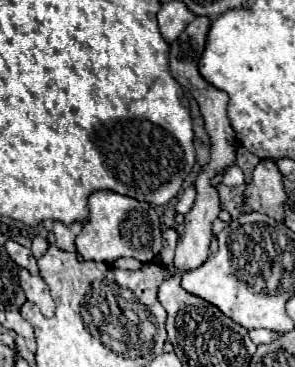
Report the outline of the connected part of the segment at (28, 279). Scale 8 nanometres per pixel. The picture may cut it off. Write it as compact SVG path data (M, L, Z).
M21 270L19 278L21 278L21 288L23 288L27 300L35 302L39 306L39 310L43 312L43 316L51 318L53 312L55 312L55 302L53 302L51 294L49 294L47 282L41 276L29 274L27 270Z

